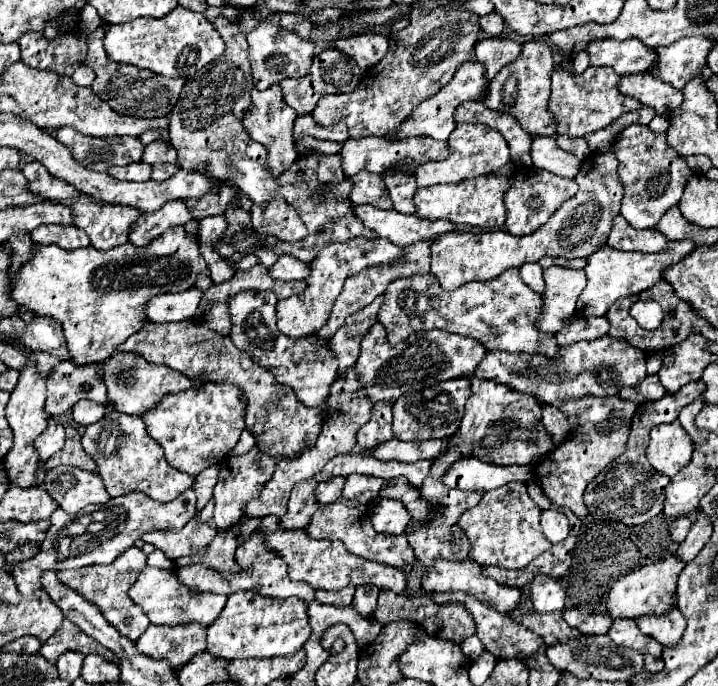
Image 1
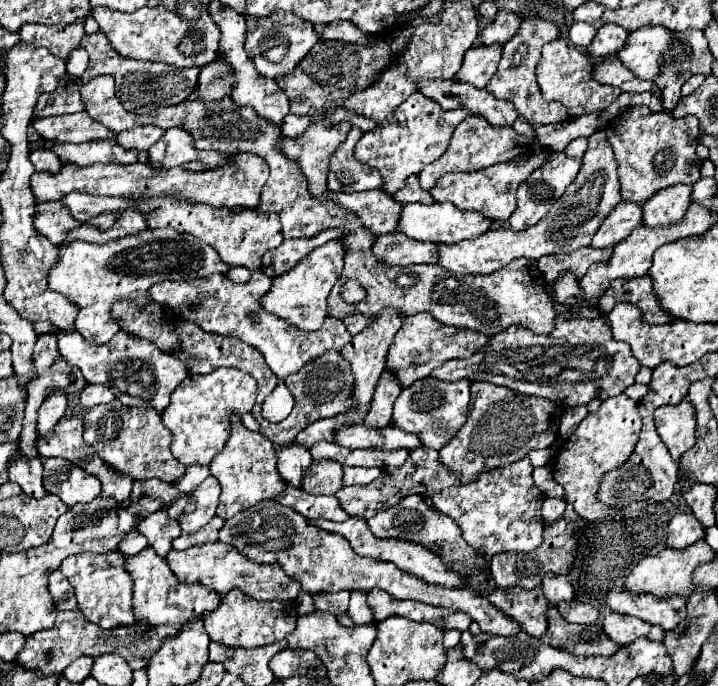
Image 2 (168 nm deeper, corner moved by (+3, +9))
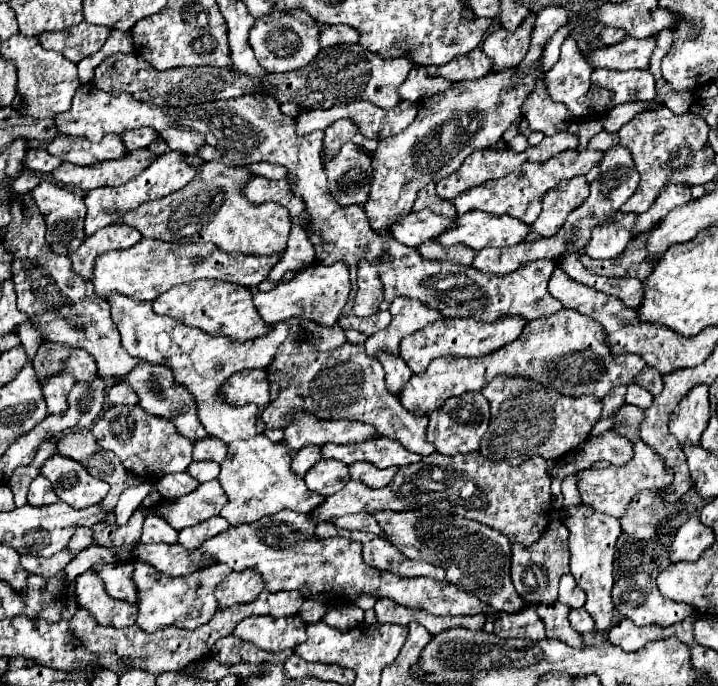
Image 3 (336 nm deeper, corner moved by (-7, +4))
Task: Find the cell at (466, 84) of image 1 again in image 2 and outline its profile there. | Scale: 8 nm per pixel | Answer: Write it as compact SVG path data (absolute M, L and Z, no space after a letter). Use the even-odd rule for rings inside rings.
M477 45L465 53L465 61L461 71L457 73L459 81L471 83L475 87L485 87L489 79L495 75L503 45Z

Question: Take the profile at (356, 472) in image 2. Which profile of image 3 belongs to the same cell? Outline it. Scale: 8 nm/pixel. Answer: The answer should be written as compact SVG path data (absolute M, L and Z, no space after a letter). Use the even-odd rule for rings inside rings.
M355 462L355 464L349 466L351 480L359 480L359 482L371 486L371 488L383 488L383 486L387 486L393 480L395 472L397 472L395 466L381 470L381 468L375 468L369 462Z

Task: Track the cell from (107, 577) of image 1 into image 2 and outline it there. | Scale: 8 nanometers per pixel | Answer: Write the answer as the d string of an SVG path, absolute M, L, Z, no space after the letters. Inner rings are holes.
M119 551L111 553L79 553L71 555L61 563L61 573L69 579L71 587L75 589L79 609L85 613L89 621L95 625L101 625L103 629L113 629L113 627L131 627L137 625L133 617L133 607L131 607L131 593L133 593L133 581L123 569L125 555Z

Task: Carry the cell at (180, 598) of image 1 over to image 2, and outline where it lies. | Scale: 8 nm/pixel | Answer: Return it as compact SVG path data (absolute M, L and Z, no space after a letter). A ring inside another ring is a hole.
M145 547L141 553L125 559L125 571L133 579L133 615L137 621L143 621L147 625L177 625L183 621L189 621L193 617L201 617L201 613L215 611L221 603L221 597L217 593L209 591L201 583L181 583L169 569L167 561L153 553L153 547Z

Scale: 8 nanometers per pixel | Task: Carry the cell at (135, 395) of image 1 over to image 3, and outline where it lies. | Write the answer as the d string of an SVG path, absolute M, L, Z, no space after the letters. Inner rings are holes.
M139 360L139 366L135 366L135 370L131 370L131 374L127 374L127 378L113 378L115 384L123 382L127 386L131 386L131 390L135 390L135 394L139 396L139 406L143 410L147 410L149 414L167 418L175 424L181 424L181 434L185 438L189 438L191 442L195 442L195 438L203 438L205 430L197 418L197 406L195 400L191 398L191 392L185 386L177 386L175 378L173 378L173 370L169 366L159 366L159 364L147 364L143 360Z

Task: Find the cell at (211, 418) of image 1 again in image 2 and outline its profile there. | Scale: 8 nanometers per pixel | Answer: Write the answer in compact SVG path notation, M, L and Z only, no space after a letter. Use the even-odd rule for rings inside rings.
M219 367L207 375L187 375L171 395L171 405L163 413L163 423L173 435L171 453L187 465L209 465L229 439L229 413L251 411L257 397L257 381L239 369Z

